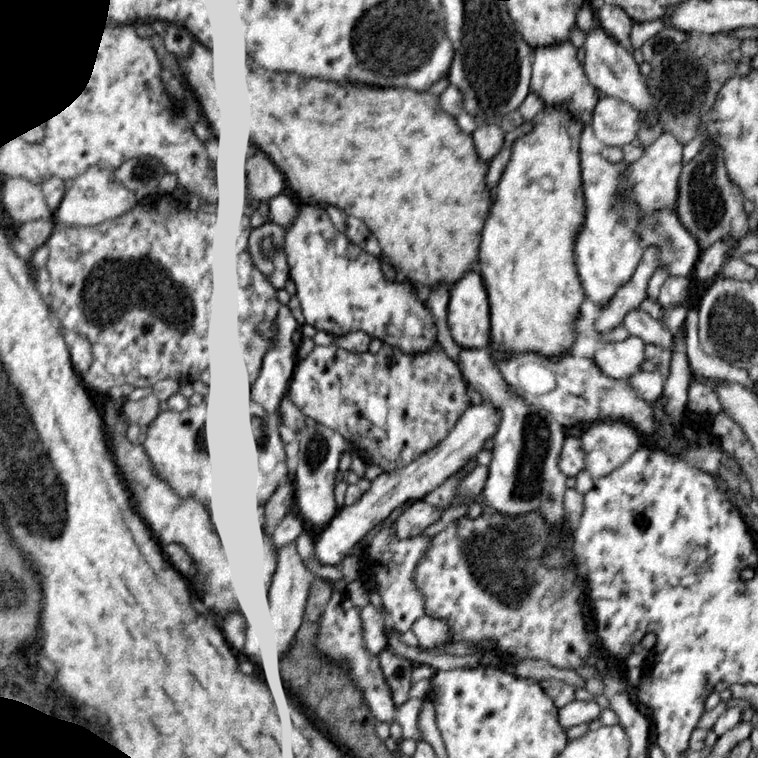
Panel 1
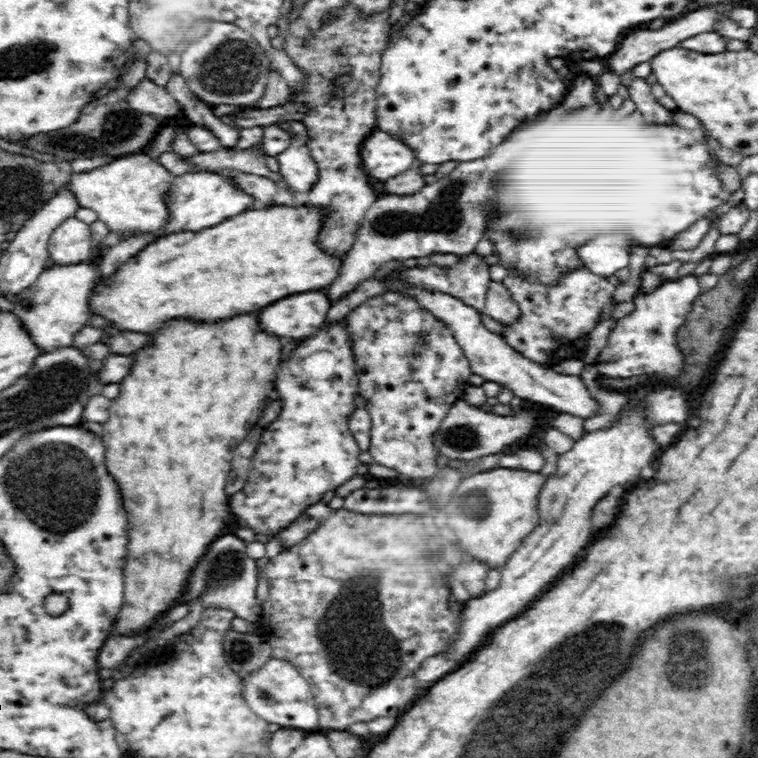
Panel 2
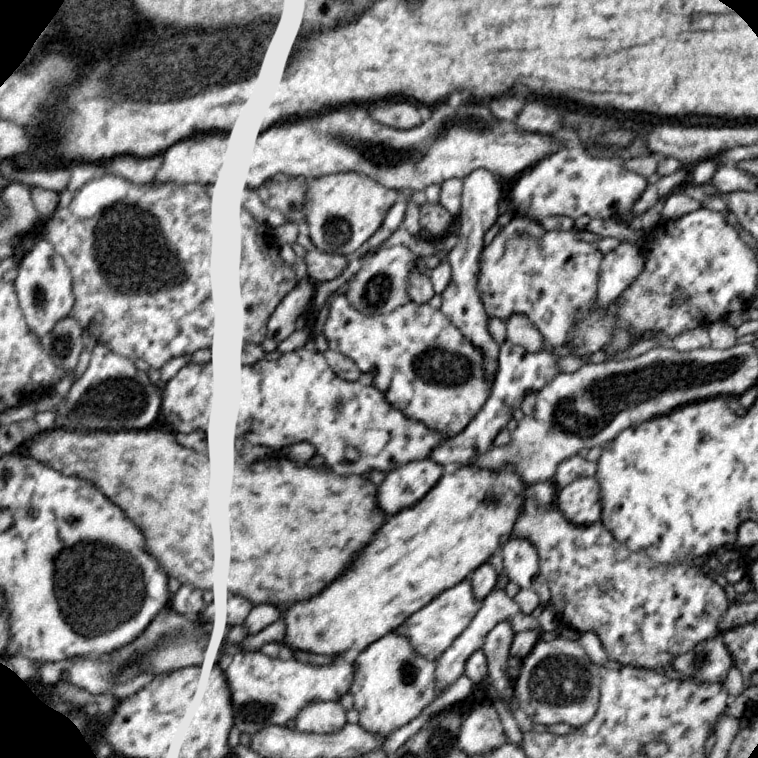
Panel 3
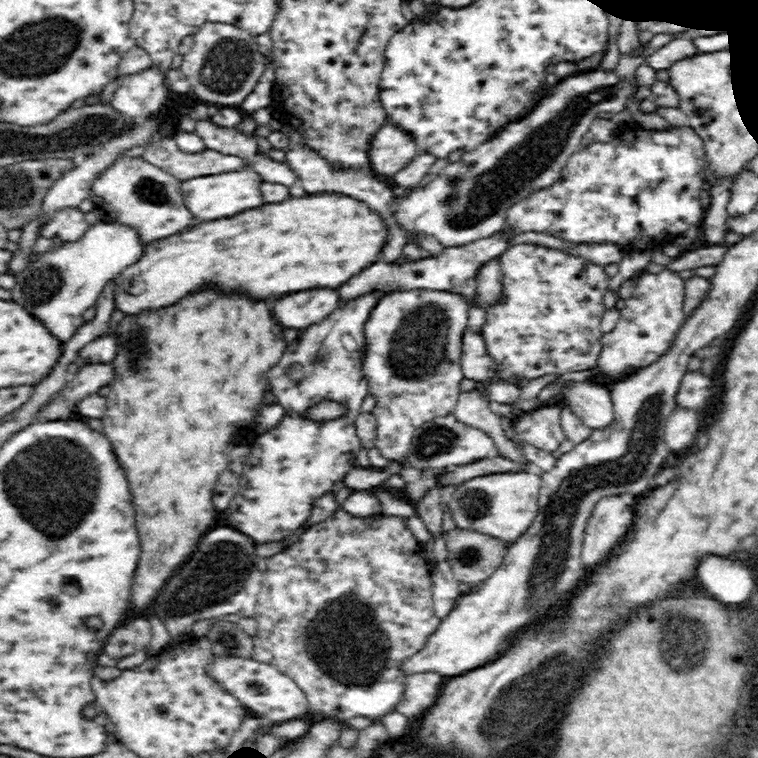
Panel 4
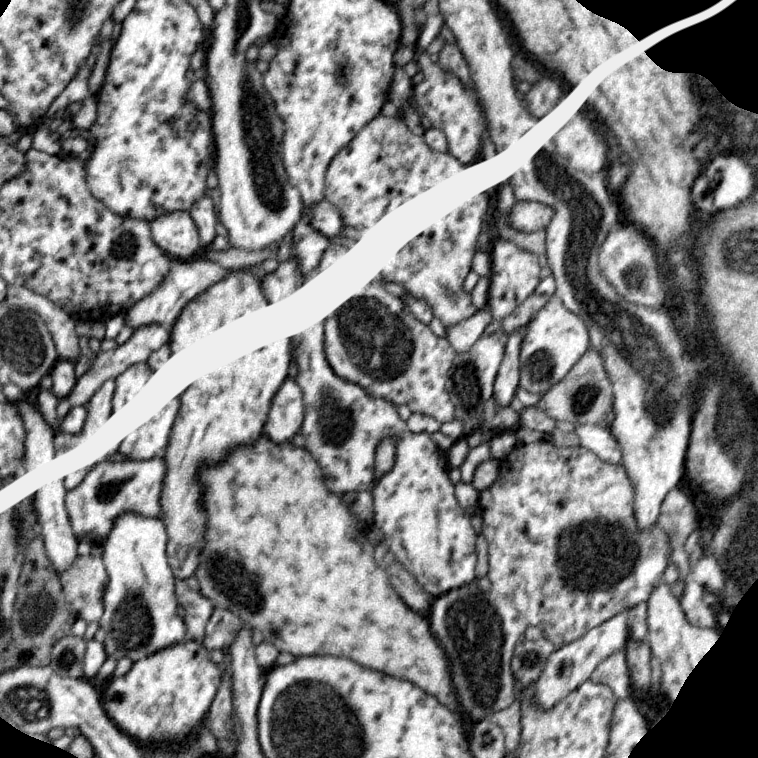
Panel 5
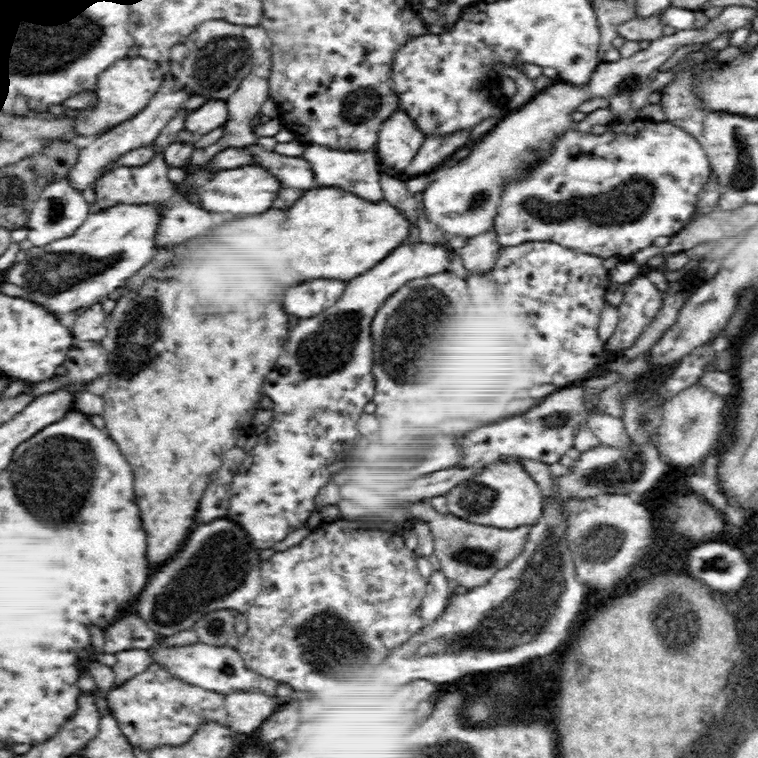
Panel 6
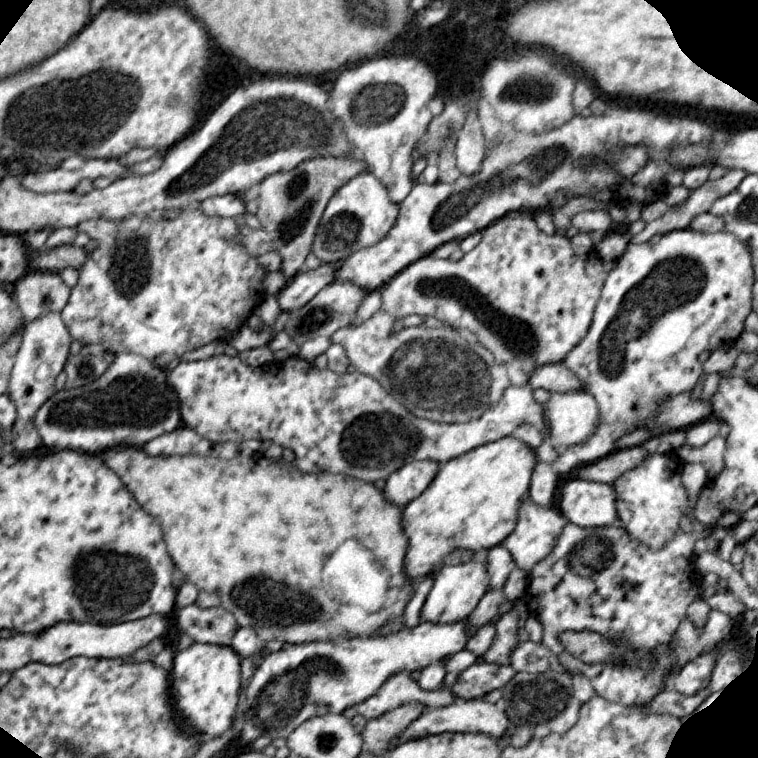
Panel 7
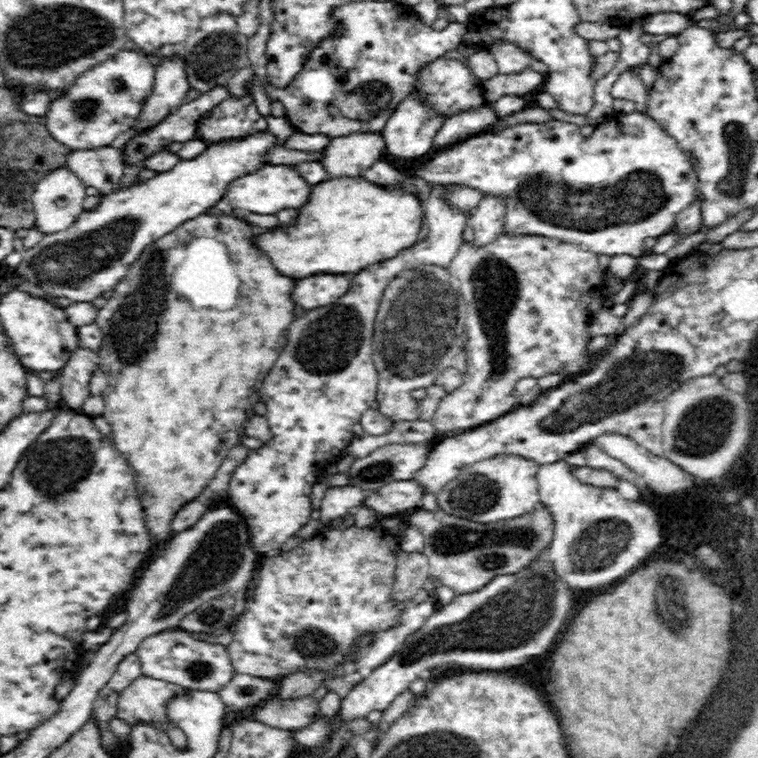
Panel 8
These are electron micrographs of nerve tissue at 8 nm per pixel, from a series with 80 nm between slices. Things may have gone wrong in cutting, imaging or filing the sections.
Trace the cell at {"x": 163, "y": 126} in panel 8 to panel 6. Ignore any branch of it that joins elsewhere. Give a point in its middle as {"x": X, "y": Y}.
{"x": 215, "y": 114}

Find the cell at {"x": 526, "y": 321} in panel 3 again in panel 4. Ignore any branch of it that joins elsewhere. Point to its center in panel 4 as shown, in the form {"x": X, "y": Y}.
{"x": 490, "y": 278}

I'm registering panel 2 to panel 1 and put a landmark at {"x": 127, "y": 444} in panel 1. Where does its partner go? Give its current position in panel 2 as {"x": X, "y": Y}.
{"x": 511, "y": 588}

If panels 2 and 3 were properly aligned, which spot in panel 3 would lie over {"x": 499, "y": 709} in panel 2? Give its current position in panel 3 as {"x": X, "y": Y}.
{"x": 160, "y": 92}

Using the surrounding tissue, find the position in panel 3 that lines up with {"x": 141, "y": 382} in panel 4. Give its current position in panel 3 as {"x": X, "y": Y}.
{"x": 247, "y": 575}

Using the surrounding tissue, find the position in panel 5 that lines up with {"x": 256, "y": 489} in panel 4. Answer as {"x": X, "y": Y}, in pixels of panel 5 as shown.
{"x": 421, "y": 554}

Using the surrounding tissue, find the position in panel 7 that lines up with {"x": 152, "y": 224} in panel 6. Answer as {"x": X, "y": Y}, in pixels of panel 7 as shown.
{"x": 368, "y": 654}

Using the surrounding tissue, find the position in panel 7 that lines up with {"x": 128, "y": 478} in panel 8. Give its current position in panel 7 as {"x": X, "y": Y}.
{"x": 149, "y": 522}

